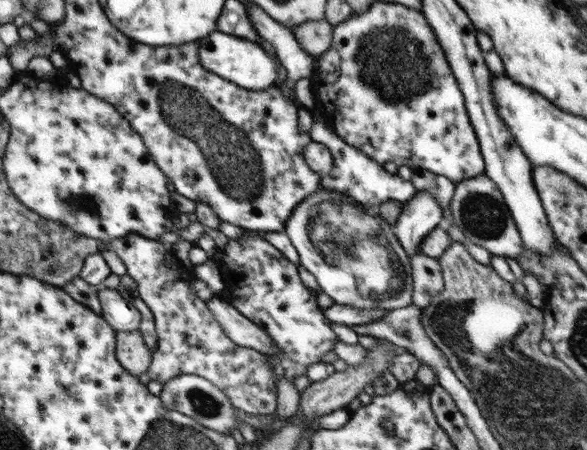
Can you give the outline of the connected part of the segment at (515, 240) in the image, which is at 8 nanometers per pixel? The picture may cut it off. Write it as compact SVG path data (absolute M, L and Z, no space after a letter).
M485 175L455 184L450 212L457 227L465 234L466 243L478 244L491 255L518 260L524 250L523 240L500 189Z

